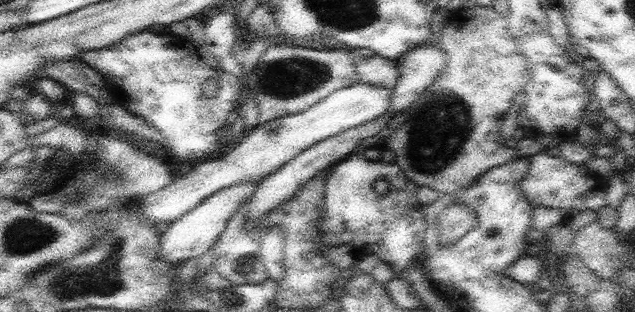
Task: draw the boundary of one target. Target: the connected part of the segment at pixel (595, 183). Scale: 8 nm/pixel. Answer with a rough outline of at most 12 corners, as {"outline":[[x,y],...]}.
{"outline":[[544,150],[521,182],[533,206],[598,212],[609,178]]}

